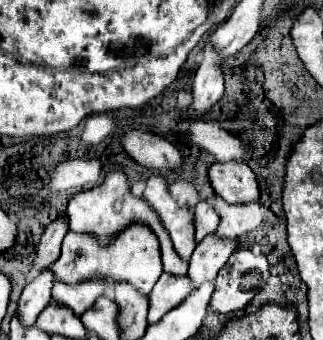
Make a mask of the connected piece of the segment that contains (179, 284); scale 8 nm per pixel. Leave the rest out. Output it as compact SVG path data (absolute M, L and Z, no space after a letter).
M164 272L148 296L150 298L148 322L150 324L158 322L168 310L176 308L190 292L192 292L192 288L190 288L190 280L186 280L186 276L174 278L168 272Z

